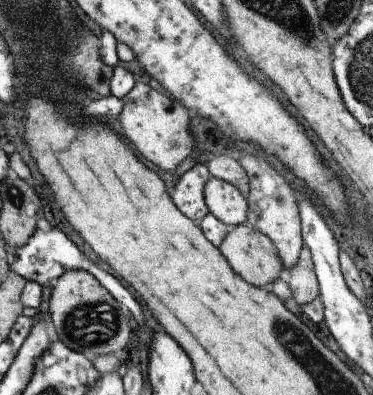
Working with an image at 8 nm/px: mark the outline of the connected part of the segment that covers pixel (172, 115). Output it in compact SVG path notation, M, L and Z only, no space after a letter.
M136 82L131 92L121 100L124 108L118 118L123 134L147 162L170 172L191 155L194 142L189 128L191 116L188 108L141 82Z

